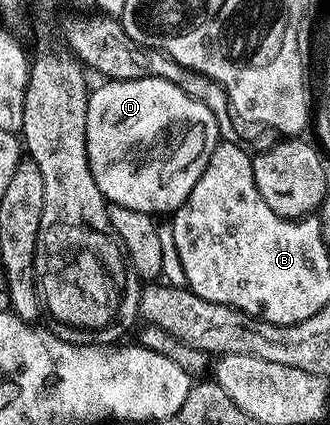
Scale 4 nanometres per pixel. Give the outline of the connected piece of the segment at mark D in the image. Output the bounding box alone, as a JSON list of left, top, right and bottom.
[87,77,220,215]

